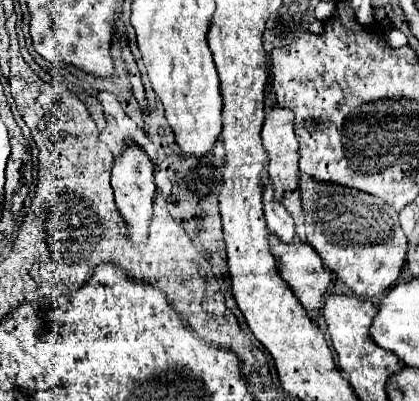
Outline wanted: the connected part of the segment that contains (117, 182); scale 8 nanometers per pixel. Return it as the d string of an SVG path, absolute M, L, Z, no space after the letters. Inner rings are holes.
M137 145L125 147L119 155L113 157L113 163L111 163L111 187L115 191L115 203L131 231L129 233L131 243L143 243L149 229L149 219L153 213L153 197L155 197L153 171L155 171L153 159L147 155L143 147L137 147Z

